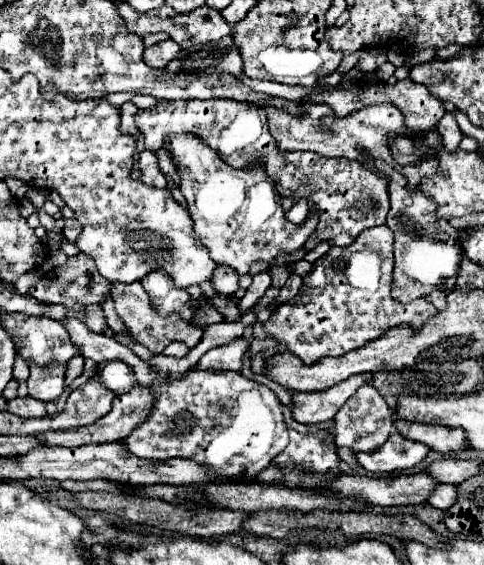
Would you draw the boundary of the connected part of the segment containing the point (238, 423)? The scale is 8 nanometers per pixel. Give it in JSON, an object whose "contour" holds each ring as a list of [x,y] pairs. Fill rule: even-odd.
{"contour":[[[68,321],[68,323],[64,323],[64,327],[70,331],[72,341],[82,349],[84,357],[92,359],[98,365],[102,361],[120,359],[134,369],[134,373],[140,379],[138,385],[146,385],[148,389],[154,389],[154,409],[150,411],[150,417],[146,417],[146,421],[142,421],[142,425],[138,425],[138,429],[134,429],[130,433],[130,437],[126,437],[126,441],[118,441],[130,453],[144,457],[144,459],[154,459],[154,461],[162,461],[162,459],[170,459],[170,457],[192,459],[192,461],[198,461],[198,465],[202,465],[208,473],[216,473],[218,477],[226,479],[226,477],[256,477],[288,445],[286,423],[284,423],[282,407],[280,407],[276,393],[272,389],[268,389],[266,385],[244,377],[240,371],[214,371],[214,369],[196,369],[194,367],[194,369],[186,371],[182,377],[172,379],[170,373],[168,375],[158,373],[148,361],[134,355],[132,349],[128,349],[126,345],[122,345],[116,339],[110,339],[106,335],[92,333],[80,321]],[[242,391],[254,391],[254,411],[252,413],[242,413],[242,409],[240,409],[238,397]]]}

